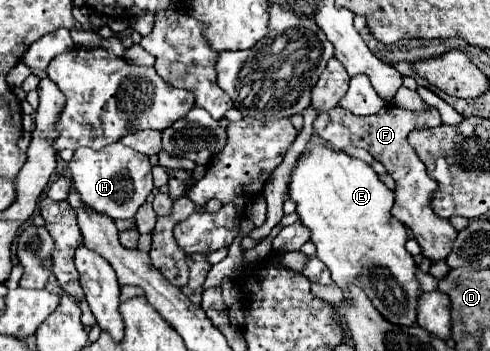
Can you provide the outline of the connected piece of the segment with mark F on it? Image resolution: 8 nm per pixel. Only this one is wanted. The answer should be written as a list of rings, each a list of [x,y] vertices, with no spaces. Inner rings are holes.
[[[341,107],[331,109],[329,113],[321,113],[315,121],[313,121],[313,129],[315,133],[325,139],[327,143],[331,143],[335,149],[343,149],[343,147],[363,147],[367,149],[375,161],[383,163],[383,167],[387,169],[387,173],[395,179],[395,205],[391,209],[391,215],[397,217],[401,223],[405,223],[417,243],[423,249],[423,255],[427,259],[431,259],[433,263],[443,261],[451,247],[453,241],[457,237],[457,231],[453,229],[453,225],[445,219],[439,219],[433,209],[429,207],[431,201],[431,193],[433,189],[437,189],[437,183],[427,175],[427,169],[423,165],[423,161],[415,155],[413,147],[407,141],[409,131],[413,129],[429,129],[441,125],[441,117],[437,109],[429,109],[429,111],[407,111],[407,109],[383,109],[377,115],[367,115],[367,117],[357,117]]]

